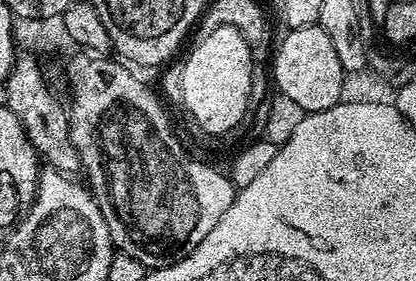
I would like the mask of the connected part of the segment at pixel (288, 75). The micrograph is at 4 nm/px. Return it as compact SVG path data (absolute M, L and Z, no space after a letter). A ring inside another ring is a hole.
M320 24L289 30L286 35L278 46L276 43L271 58L271 78L277 81L276 89L310 114L337 105L346 72L343 64L339 64L339 55L335 52L335 44L331 44L331 36L327 36Z

